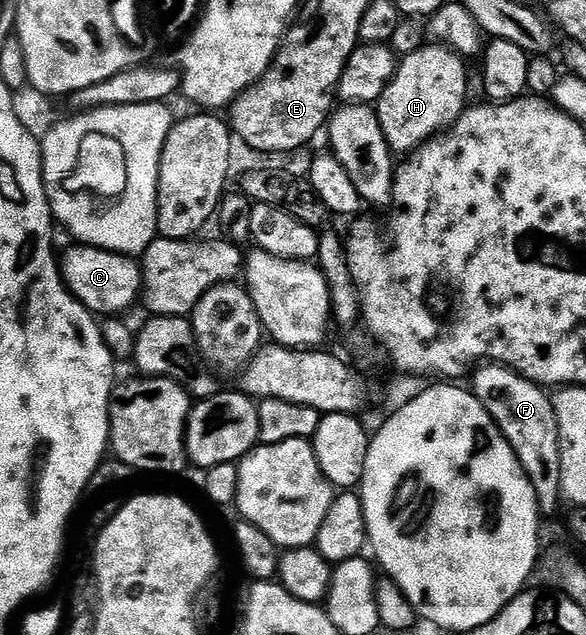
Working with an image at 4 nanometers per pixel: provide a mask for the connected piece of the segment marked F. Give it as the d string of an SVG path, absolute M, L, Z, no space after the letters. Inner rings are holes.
M486 363L475 371L472 375L474 381L470 383L472 393L490 413L496 427L518 457L520 467L535 491L541 514L546 517L555 516L558 503L562 501L561 451L560 430L551 396L536 383L500 364Z

